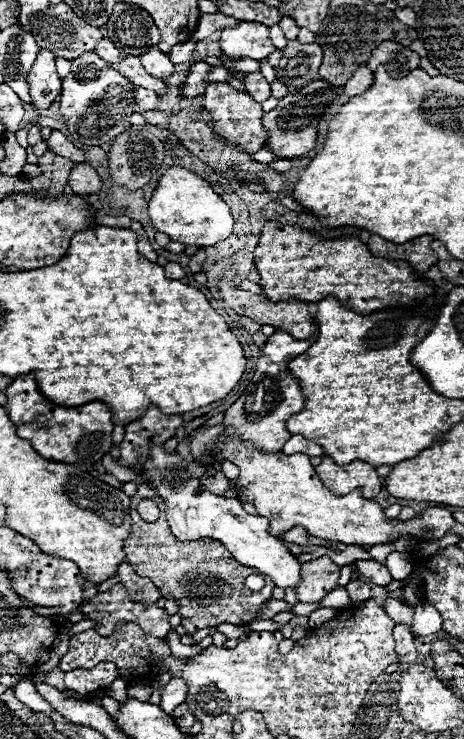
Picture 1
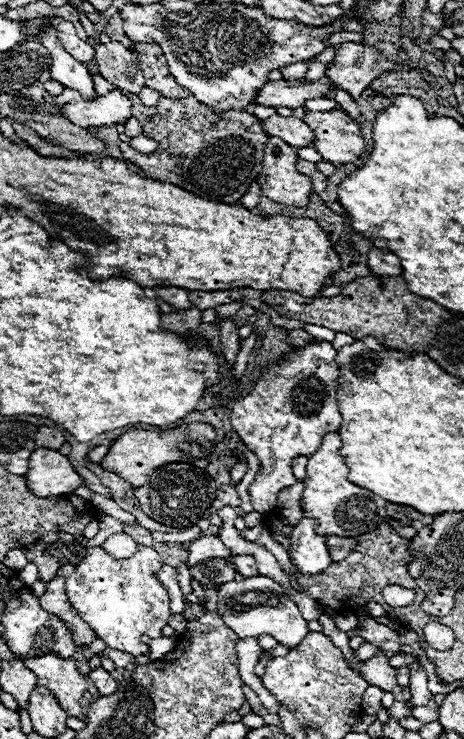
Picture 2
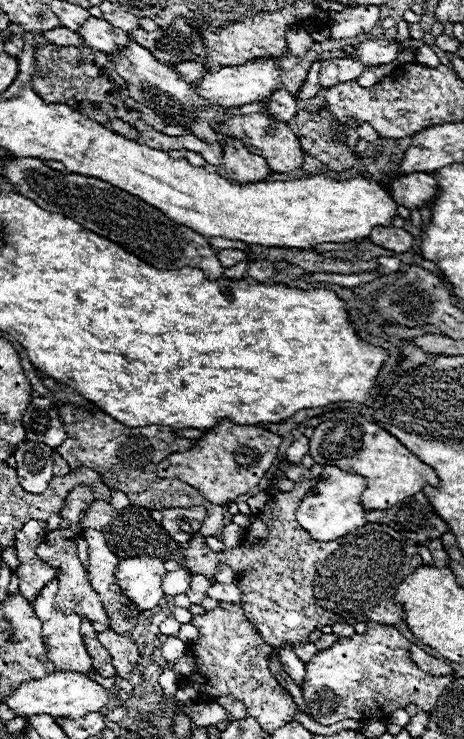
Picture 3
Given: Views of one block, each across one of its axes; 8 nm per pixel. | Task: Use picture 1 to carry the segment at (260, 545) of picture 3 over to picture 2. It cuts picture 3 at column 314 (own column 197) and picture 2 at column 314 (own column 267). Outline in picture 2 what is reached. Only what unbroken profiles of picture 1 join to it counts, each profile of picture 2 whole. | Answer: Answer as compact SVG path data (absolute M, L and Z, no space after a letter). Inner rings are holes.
M380 524L374 532L368 532L364 536L358 538L360 544L358 548L344 560L340 562L332 562L332 566L328 566L328 570L324 570L324 574L318 574L318 576L308 576L308 574L300 574L296 570L296 566L292 564L290 570L298 582L298 586L312 598L316 600L318 604L326 606L322 608L324 612L332 612L332 614L356 614L360 612L362 606L366 606L370 600L374 600L376 604L380 604L386 614L390 618L396 618L400 620L404 626L408 626L410 630L414 630L420 640L424 640L424 626L430 624L430 622L436 622L436 618L428 616L422 608L420 608L420 588L414 584L414 580L408 576L408 562L412 560L412 550L410 550L410 542L404 540L402 536L398 536L388 524ZM386 586L404 586L404 588L412 588L416 592L416 598L410 606L404 606L404 608L394 608L394 606L388 606L382 598L382 590Z

